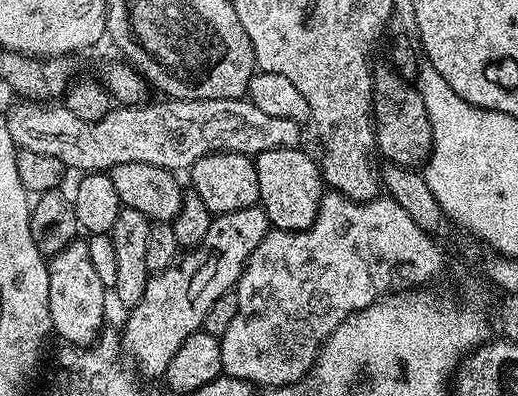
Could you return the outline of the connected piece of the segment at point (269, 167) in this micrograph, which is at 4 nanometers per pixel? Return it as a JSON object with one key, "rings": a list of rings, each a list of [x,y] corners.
{"rings":[[[273,148],[253,157],[256,178],[260,182],[260,207],[279,232],[306,232],[314,225],[324,195],[319,161],[297,148]]]}

